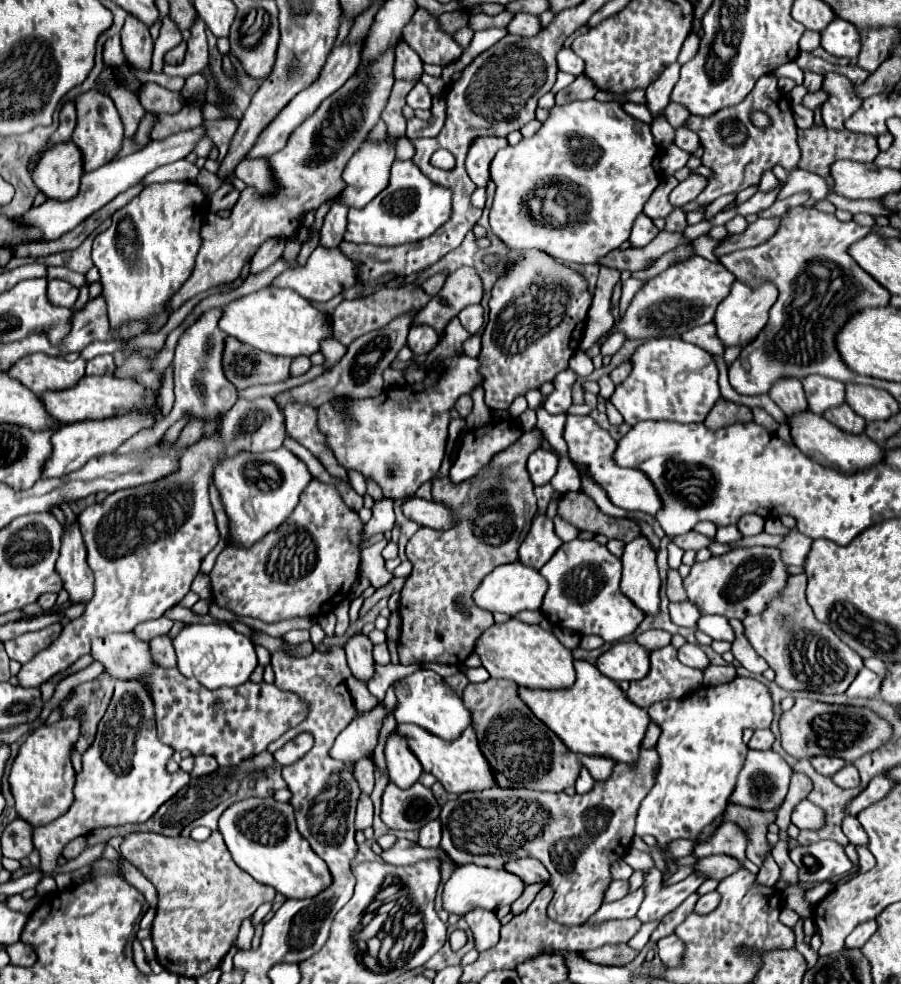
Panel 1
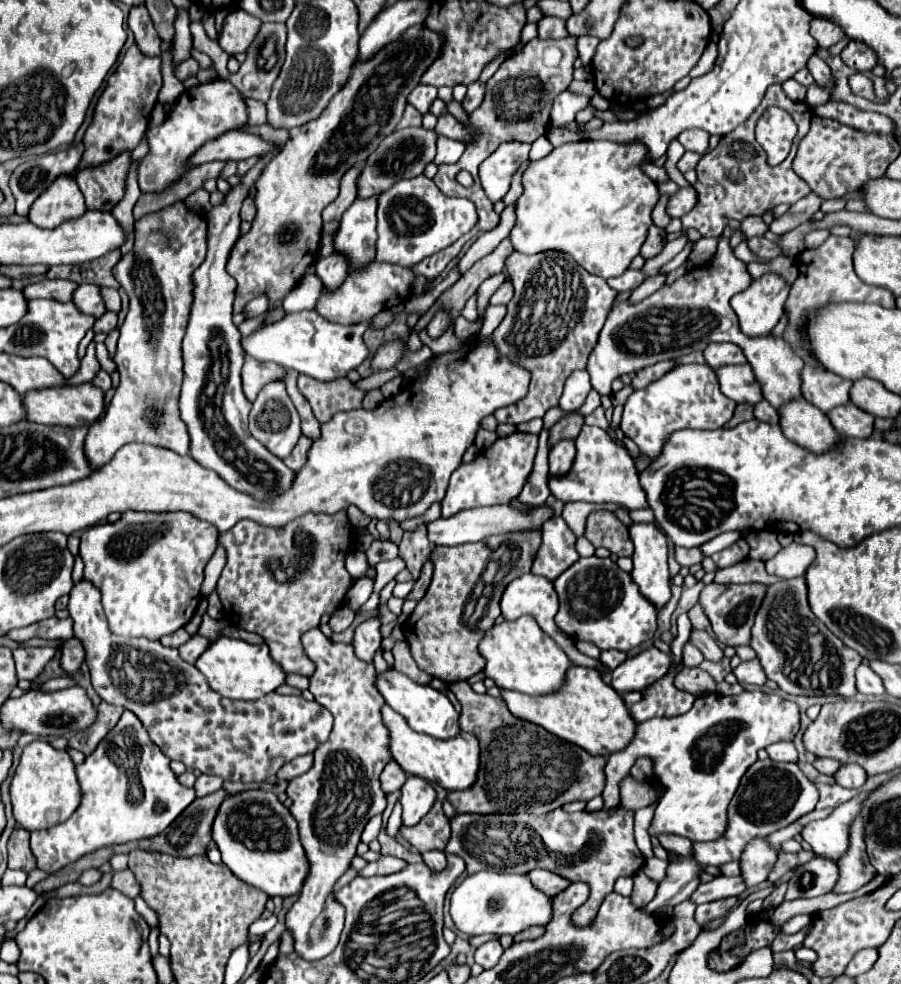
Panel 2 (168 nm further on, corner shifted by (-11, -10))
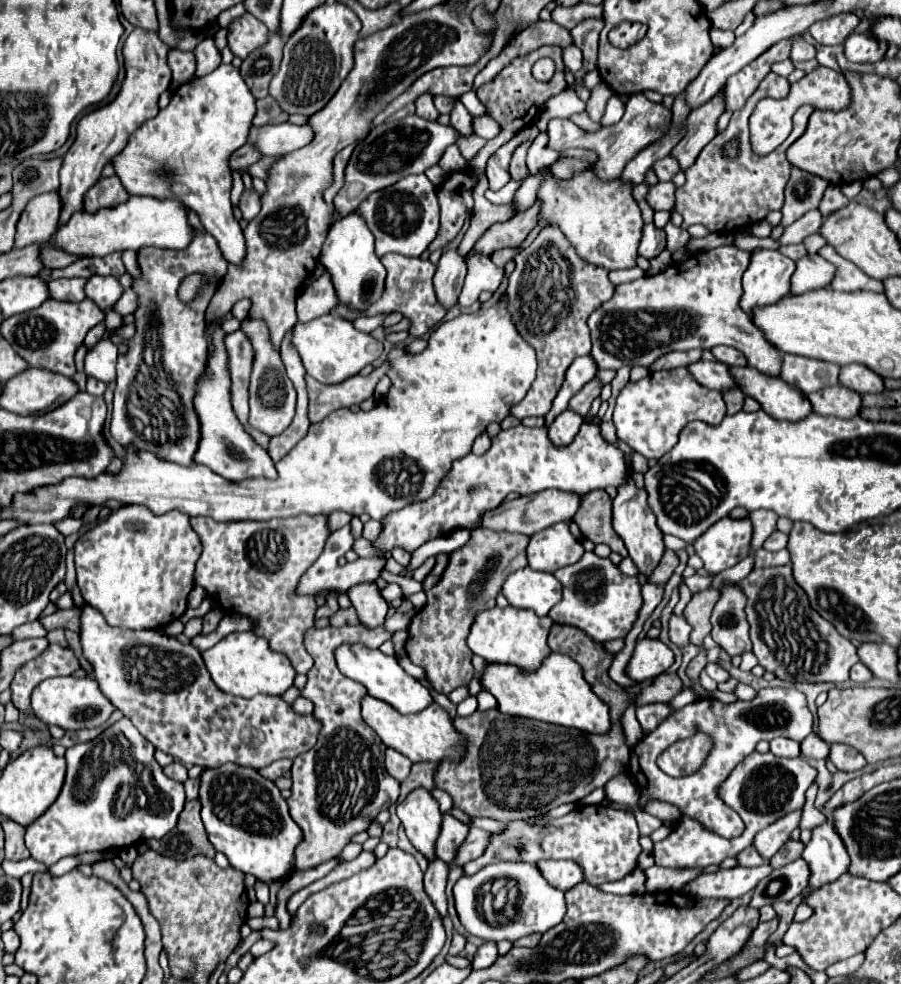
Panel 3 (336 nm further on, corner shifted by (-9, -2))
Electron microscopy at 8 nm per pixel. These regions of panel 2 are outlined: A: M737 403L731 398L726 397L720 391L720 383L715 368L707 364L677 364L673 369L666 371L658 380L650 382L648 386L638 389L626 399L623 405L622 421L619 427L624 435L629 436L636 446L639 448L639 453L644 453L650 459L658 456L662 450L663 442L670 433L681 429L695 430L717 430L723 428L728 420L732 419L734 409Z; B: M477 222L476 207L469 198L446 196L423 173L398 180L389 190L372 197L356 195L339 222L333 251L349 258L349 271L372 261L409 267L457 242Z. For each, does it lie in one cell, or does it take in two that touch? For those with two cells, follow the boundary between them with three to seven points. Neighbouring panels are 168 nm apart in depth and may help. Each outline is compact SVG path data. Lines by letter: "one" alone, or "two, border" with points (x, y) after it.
A: one
B: two, border (380, 193), (376, 208), (375, 260)

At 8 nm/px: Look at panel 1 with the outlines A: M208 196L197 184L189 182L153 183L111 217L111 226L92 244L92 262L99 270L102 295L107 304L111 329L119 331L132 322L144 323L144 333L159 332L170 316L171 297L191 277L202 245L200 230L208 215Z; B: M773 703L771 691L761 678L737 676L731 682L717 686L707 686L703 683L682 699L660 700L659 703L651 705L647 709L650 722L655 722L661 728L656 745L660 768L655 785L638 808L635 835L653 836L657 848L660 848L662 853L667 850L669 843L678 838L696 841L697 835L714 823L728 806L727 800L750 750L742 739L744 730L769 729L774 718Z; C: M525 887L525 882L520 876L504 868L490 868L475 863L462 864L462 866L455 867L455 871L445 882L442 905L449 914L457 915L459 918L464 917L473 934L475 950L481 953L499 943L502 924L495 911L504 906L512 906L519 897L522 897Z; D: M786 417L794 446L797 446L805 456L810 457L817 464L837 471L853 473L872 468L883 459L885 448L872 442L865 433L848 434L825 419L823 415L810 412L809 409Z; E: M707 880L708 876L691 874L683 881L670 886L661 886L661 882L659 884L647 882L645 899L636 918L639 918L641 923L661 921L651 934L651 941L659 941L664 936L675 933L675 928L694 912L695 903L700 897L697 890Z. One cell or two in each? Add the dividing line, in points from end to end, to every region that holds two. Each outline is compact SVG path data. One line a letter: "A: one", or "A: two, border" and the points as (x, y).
A: one
B: one
C: two, border (494, 912), (477, 907), (464, 917)
D: one
E: two, border (696, 893), (690, 893), (660, 920)

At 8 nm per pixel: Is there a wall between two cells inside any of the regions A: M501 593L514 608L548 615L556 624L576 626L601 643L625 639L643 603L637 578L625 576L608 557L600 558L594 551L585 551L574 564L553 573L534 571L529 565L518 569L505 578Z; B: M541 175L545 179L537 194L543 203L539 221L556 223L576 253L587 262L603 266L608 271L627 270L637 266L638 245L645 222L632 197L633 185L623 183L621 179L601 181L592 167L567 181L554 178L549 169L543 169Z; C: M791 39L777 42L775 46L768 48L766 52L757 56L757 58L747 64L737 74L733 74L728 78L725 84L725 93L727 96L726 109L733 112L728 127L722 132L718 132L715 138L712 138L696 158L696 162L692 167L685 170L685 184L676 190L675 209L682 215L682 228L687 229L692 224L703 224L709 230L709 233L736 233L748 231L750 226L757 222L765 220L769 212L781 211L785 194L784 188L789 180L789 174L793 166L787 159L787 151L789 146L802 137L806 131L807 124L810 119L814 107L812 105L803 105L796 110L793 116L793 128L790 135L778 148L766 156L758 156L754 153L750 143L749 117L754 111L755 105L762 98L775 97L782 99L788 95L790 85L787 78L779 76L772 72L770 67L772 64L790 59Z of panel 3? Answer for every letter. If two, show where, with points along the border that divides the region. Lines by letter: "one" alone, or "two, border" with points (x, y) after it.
A: two, border (553, 573), (561, 584), (562, 594), (547, 614)
B: one
C: two, border (771, 71), (759, 82), (744, 103), (733, 113)

